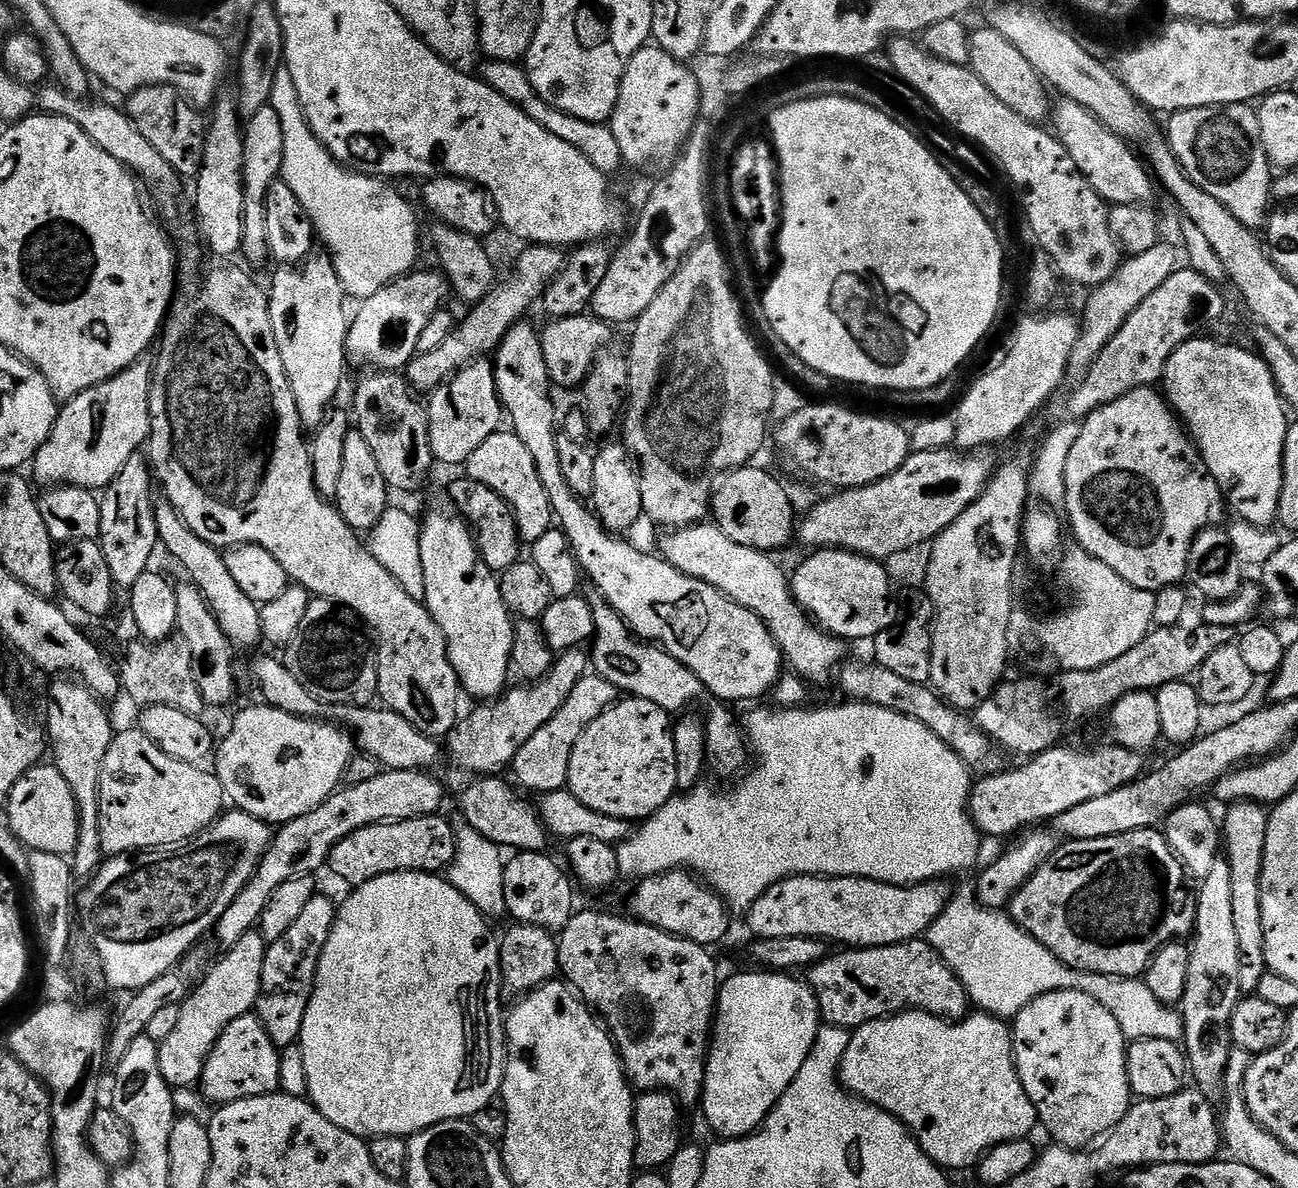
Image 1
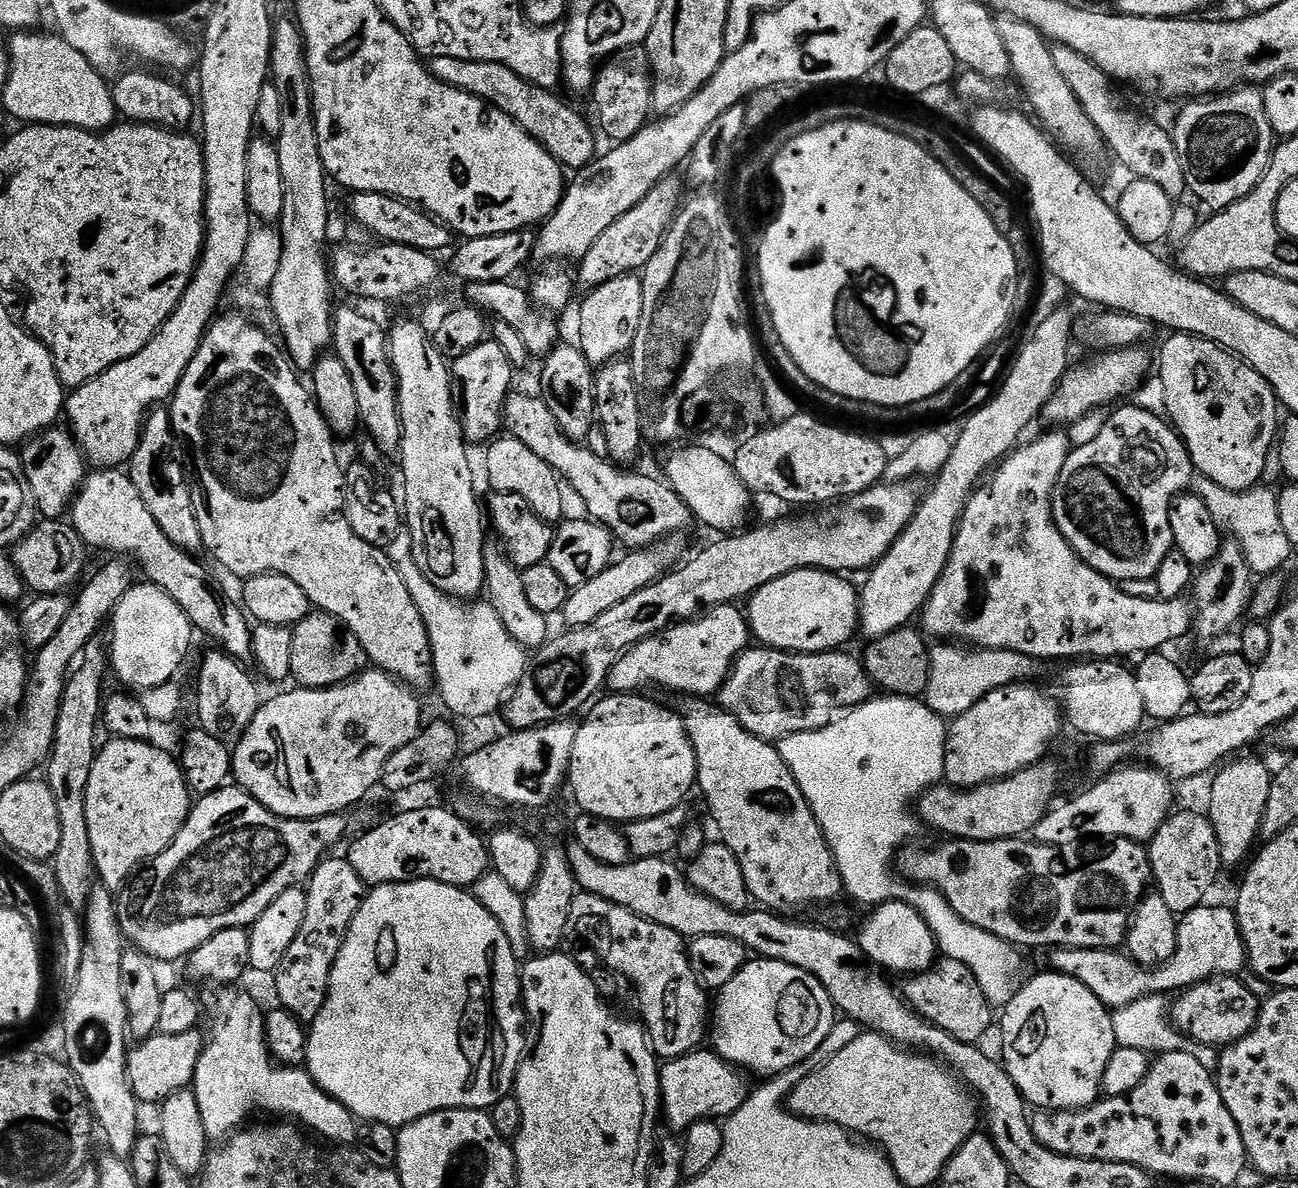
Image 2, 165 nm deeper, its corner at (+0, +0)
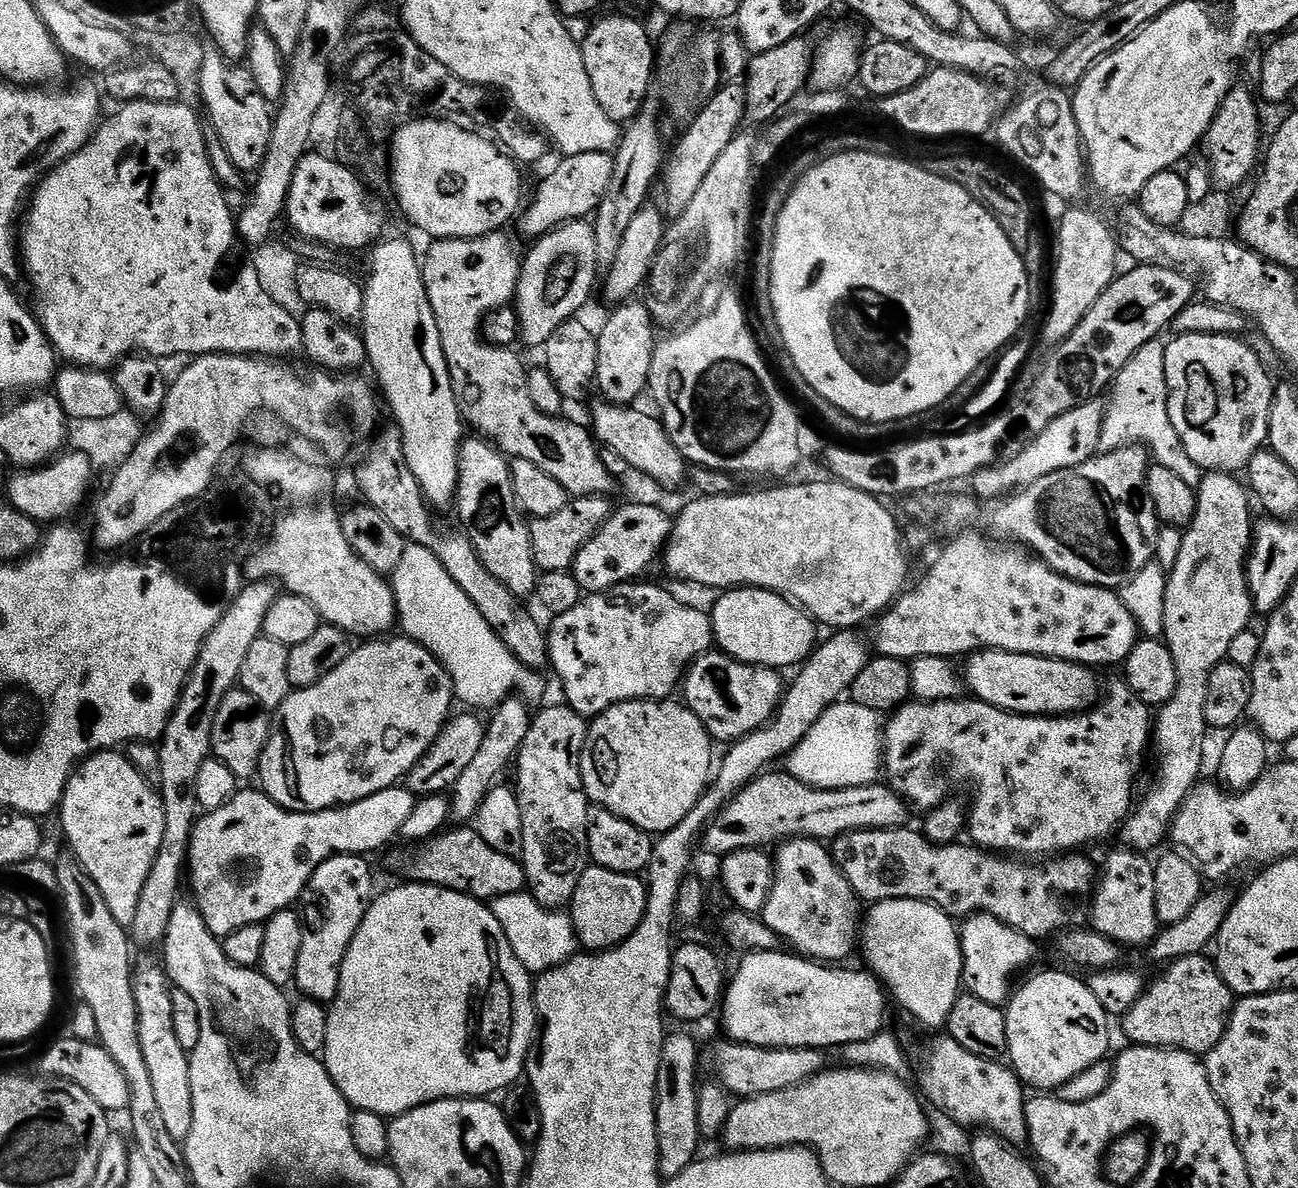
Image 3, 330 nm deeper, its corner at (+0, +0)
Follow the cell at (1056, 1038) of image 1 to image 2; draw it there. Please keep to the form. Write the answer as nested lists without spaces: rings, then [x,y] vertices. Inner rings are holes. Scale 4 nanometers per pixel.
[[[1044,970],[1041,976],[1036,976],[1028,985],[1021,987],[1013,996],[1009,1004],[1003,1005],[1002,1012],[1004,1017],[999,1017],[998,1032],[1004,1035],[1004,1056],[1002,1055],[1002,1063],[1004,1069],[1010,1074],[1010,1078],[1014,1082],[1014,1086],[1018,1086],[1018,1090],[1024,1096],[1025,1101],[1033,1109],[1047,1110],[1050,1112],[1074,1112],[1078,1108],[1089,1108],[1090,1105],[1096,1103],[1102,1096],[1102,1074],[1106,1074],[1106,1062],[1110,1062],[1110,1058],[1117,1048],[1117,1042],[1114,1038],[1114,1025],[1112,1025],[1112,1012],[1105,1004],[1098,1002],[1098,998],[1094,998],[1094,994],[1090,994],[1090,990],[1086,990],[1086,986],[1082,986],[1082,982],[1078,982],[1074,978],[1070,978],[1061,972],[1053,972]]]

